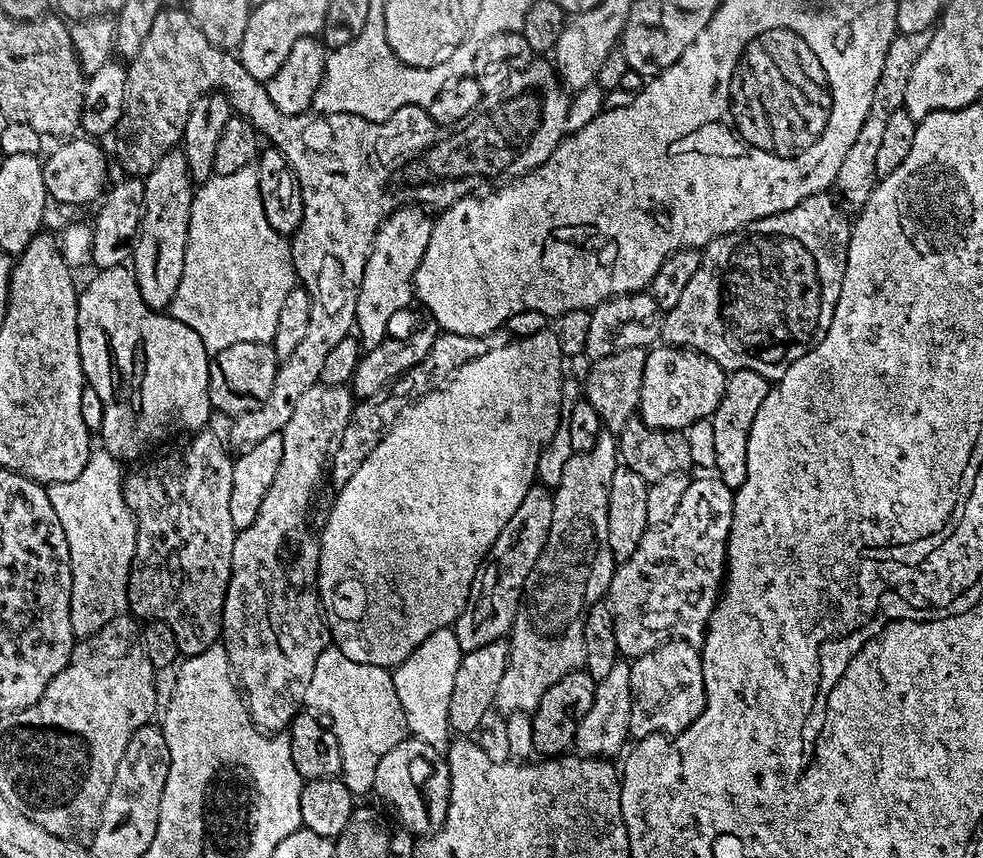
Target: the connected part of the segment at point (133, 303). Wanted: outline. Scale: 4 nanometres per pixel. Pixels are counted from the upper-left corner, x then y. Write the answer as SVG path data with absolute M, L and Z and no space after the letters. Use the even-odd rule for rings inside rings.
M131 263L116 264L97 273L96 281L86 288L84 347L91 379L106 398L106 422L98 433L98 444L111 456L131 457L143 453L151 440L158 439L179 420L195 421L213 411L214 357L206 338L194 325L153 306ZM175 343L180 344L180 357L163 360L167 352L175 350Z

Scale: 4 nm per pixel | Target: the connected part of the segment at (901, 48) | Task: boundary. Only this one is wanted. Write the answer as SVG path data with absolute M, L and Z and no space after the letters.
M935 22L919 31L897 31L890 42L890 54L886 54L886 67L882 69L882 78L878 78L878 90L874 94L870 114L866 114L866 122L862 122L862 130L858 130L858 138L854 138L854 146L846 157L847 167L852 167L858 175L868 176L879 169L882 134L886 134L886 126L894 110L909 99L914 70L918 70L918 62L922 62L926 50L930 50L930 42L934 42L939 29L939 23Z

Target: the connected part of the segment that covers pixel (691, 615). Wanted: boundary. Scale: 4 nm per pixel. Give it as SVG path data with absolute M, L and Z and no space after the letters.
M715 474L693 475L690 486L686 486L682 499L678 501L678 510L674 510L674 514L662 522L645 524L634 546L613 559L610 582L606 582L602 599L608 605L616 646L621 653L631 654L645 648L664 632L700 632L704 607L708 605L716 586L724 535L732 522L732 494L733 489L723 484Z

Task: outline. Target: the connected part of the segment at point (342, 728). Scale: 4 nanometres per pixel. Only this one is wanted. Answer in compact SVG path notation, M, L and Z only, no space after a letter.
M329 646L318 654L314 662L314 674L310 674L304 703L331 714L340 755L338 775L349 793L357 794L368 787L371 789L382 758L386 758L393 746L401 743L403 736L400 735L406 732L404 710L395 696L392 672L354 662L335 646Z

